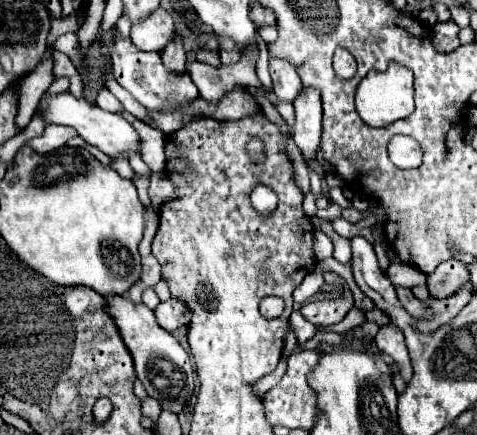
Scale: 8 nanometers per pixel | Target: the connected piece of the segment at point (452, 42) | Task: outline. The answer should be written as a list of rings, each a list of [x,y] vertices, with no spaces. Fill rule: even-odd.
[[[447,20],[447,22],[437,22],[431,28],[431,42],[433,48],[437,52],[453,52],[461,42],[459,42],[459,26],[455,24],[455,20]]]

